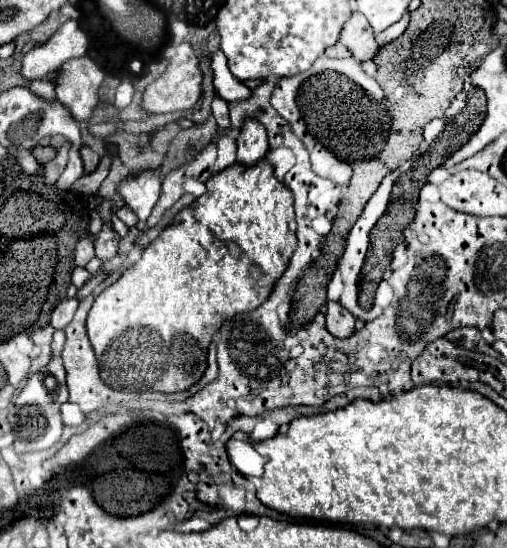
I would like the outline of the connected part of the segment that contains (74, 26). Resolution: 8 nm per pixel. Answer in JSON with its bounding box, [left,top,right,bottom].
[20,21,88,85]

